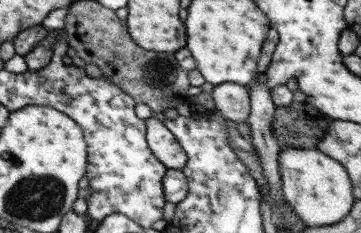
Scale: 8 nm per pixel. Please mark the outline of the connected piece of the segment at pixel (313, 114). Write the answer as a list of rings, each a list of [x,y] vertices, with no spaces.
[[[293,100],[288,106],[275,107],[274,136],[283,148],[316,149],[328,128],[329,117],[313,105]]]

